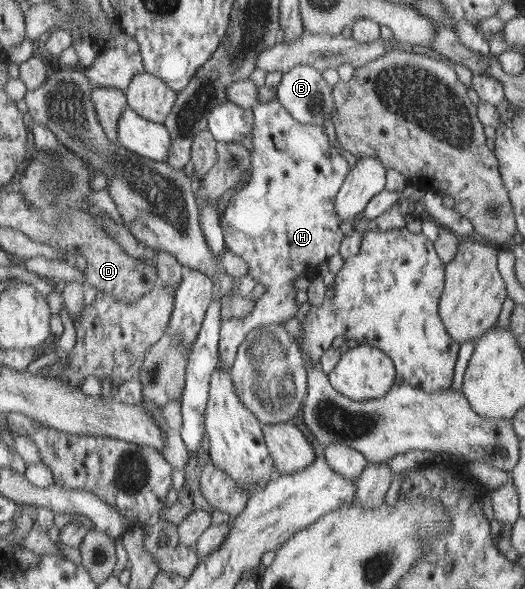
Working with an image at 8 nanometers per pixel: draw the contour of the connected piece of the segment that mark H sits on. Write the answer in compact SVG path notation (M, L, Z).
M275 99L266 101L266 103L259 102L256 103L251 109L253 112L253 133L251 133L251 143L252 143L252 152L250 152L251 157L251 173L249 173L249 180L239 191L236 191L234 195L229 199L229 202L224 209L223 220L220 224L223 234L223 244L225 249L229 250L231 253L234 253L237 257L240 257L244 264L247 265L246 271L255 280L256 283L262 285L265 288L265 292L255 301L252 310L252 317L256 321L256 325L266 326L269 323L279 323L285 321L288 318L296 315L296 305L294 305L294 291L292 291L292 285L296 277L302 276L302 273L306 271L314 271L314 267L324 261L328 260L328 257L332 257L336 251L338 251L338 245L342 241L342 233L338 229L338 215L334 212L333 201L337 195L337 191L340 189L342 182L345 179L345 175L349 171L348 163L340 156L335 149L332 149L328 145L328 139L326 135L322 133L322 127L319 125L311 124L301 124L293 118L286 111L285 107L282 107L282 104L279 104Z

